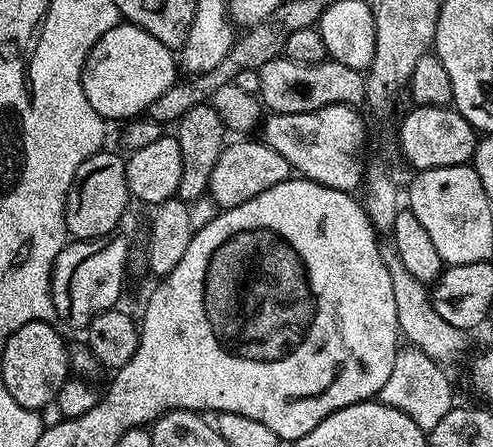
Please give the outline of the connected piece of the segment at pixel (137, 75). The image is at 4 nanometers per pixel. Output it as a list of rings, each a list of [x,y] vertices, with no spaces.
[[[119,22],[112,26],[112,30],[108,30],[108,34],[104,34],[104,38],[100,38],[100,42],[96,42],[96,46],[92,46],[82,71],[82,85],[92,110],[96,110],[96,114],[100,114],[103,120],[129,122],[146,114],[149,107],[176,84],[180,76],[178,72],[180,73],[179,61],[175,53],[168,46],[164,46],[164,42],[152,38],[152,34],[148,34],[148,30],[140,26]]]

